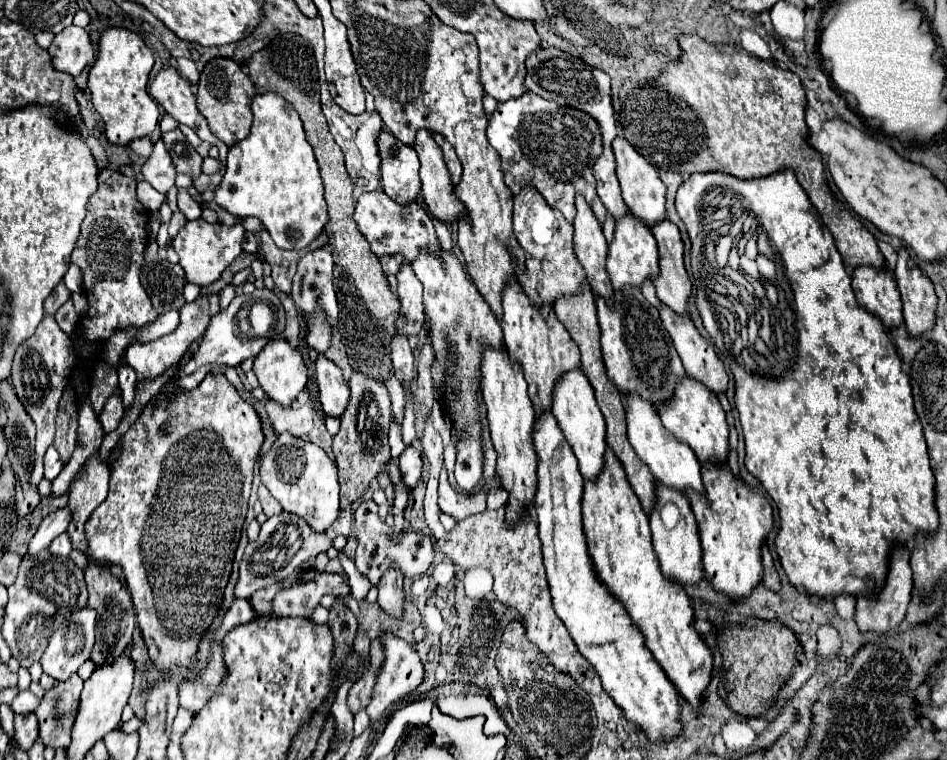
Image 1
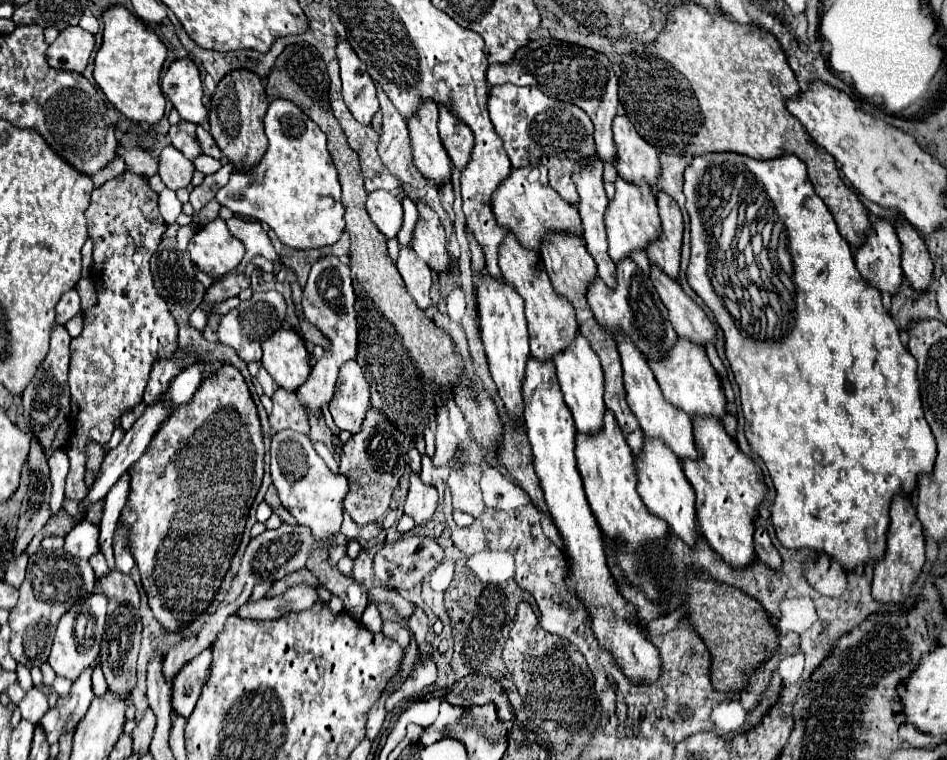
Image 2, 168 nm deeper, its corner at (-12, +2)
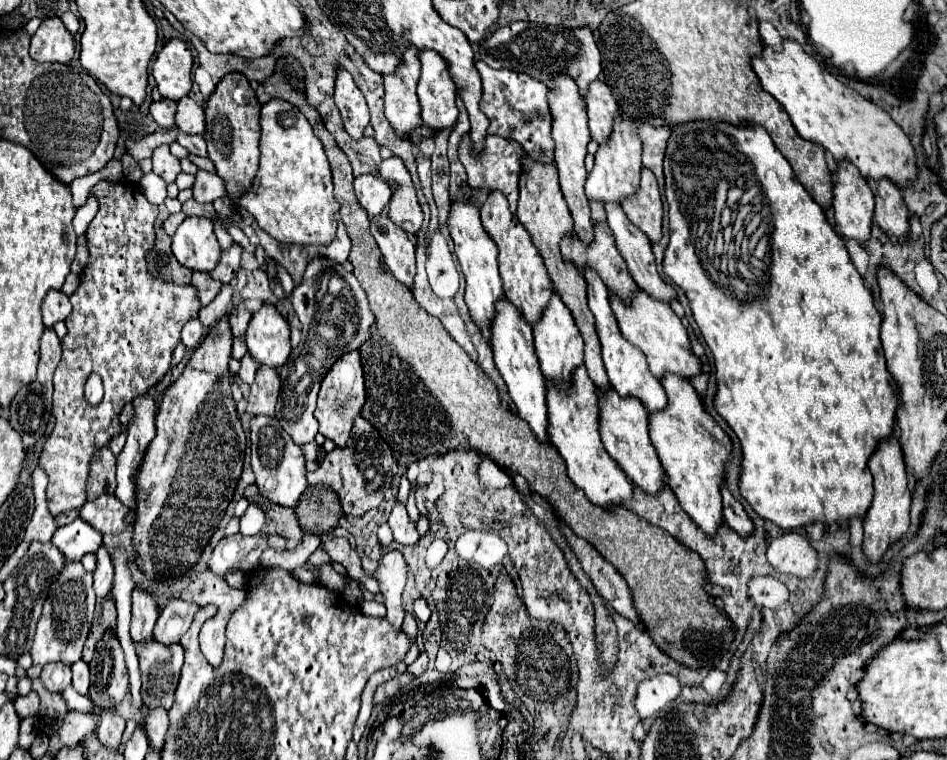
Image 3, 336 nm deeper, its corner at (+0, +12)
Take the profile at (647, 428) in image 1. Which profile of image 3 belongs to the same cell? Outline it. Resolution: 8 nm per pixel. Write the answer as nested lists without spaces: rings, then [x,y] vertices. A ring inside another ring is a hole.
[[[583,269],[583,277],[587,281],[587,301],[589,301],[589,309],[595,317],[595,329],[597,335],[601,339],[601,349],[603,349],[603,363],[609,375],[609,383],[617,389],[619,395],[633,395],[637,397],[647,411],[659,411],[663,409],[667,403],[667,395],[661,387],[659,381],[655,381],[655,377],[651,377],[651,371],[647,369],[647,361],[643,361],[643,353],[639,353],[639,349],[635,349],[629,341],[623,341],[615,315],[611,313],[611,305],[609,305],[609,289],[605,287],[605,283],[601,281],[601,277],[593,271],[593,269]]]

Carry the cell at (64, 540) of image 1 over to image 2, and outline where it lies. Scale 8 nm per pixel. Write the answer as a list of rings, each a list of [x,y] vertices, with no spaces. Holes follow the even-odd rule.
[[[81,521],[65,537],[65,547],[63,549],[69,555],[89,559],[93,553],[99,551],[97,539],[99,539],[99,527],[93,525],[91,521]]]

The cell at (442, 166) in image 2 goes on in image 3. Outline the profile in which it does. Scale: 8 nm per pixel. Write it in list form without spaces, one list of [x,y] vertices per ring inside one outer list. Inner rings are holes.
[[[411,45],[405,49],[401,63],[393,73],[383,75],[385,85],[385,117],[399,135],[409,137],[419,121],[419,101],[415,85],[419,79],[419,57]]]

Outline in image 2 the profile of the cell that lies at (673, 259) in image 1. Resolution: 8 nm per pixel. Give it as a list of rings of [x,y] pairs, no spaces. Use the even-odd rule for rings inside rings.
[[[657,195],[659,217],[663,223],[663,235],[651,243],[647,249],[647,257],[653,265],[657,265],[665,275],[673,281],[679,281],[679,265],[681,265],[681,245],[683,245],[683,215],[677,203],[665,195]]]

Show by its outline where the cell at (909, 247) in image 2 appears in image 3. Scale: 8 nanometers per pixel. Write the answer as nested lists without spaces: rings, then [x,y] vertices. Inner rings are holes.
[[[887,179],[869,181],[869,185],[875,195],[875,221],[887,235],[903,239],[909,229],[909,211],[903,203],[901,189]]]

